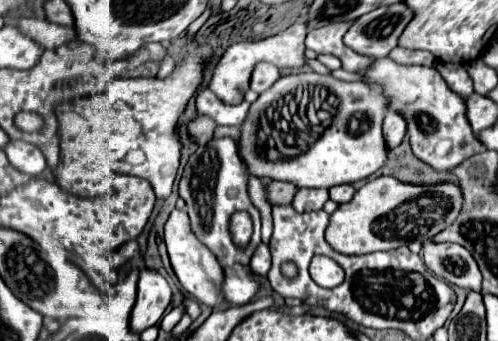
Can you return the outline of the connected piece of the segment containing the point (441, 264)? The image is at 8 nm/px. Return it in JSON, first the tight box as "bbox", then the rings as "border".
{"bbox":[423,240,481,292],"border":[[[429,240],[423,244],[423,260],[427,268],[433,270],[439,278],[461,288],[481,292],[481,272],[477,268],[477,262],[461,244],[439,244]]]}

